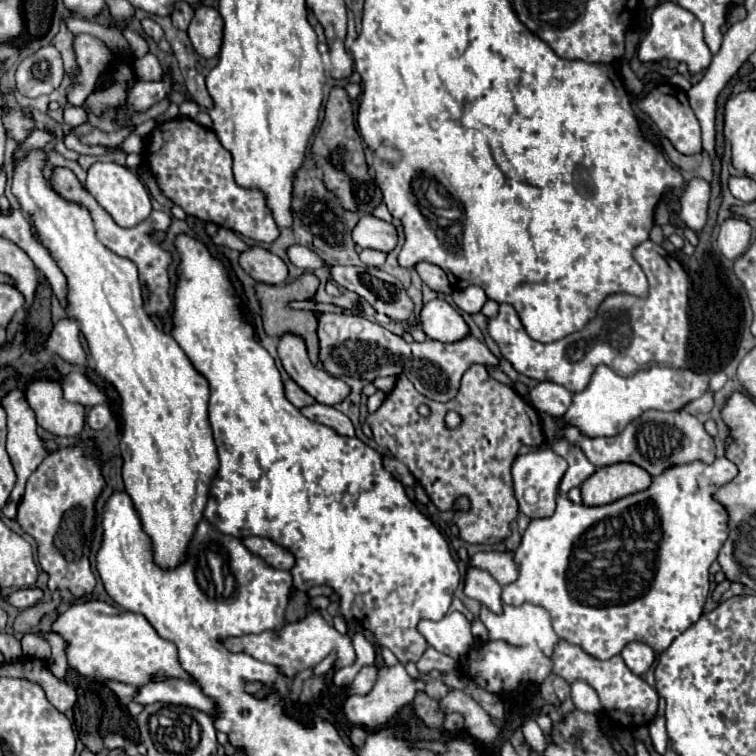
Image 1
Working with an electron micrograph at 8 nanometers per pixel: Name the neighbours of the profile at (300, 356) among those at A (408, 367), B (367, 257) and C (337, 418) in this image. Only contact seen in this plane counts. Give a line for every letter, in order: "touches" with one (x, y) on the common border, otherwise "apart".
A: touches (329, 373)
B: apart
C: touches (327, 404)

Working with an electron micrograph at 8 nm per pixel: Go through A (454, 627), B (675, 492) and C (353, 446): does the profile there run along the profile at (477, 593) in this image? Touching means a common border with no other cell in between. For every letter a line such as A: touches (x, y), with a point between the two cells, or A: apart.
A: apart
B: touches (500, 594)
C: touches (461, 579)

